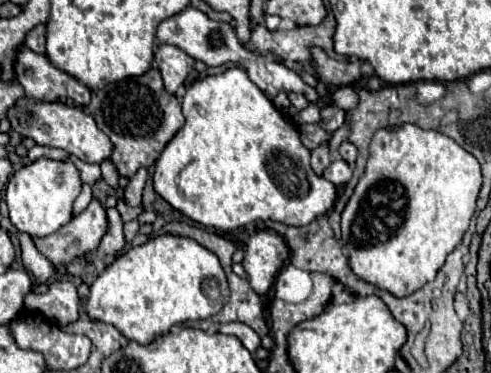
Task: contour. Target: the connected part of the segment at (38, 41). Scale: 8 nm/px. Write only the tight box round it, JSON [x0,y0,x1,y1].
[25,25,45,55]

